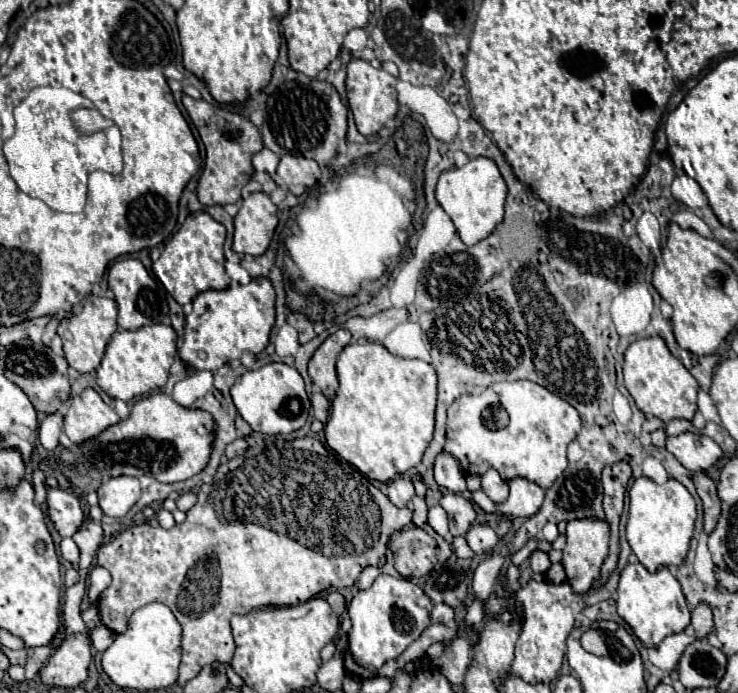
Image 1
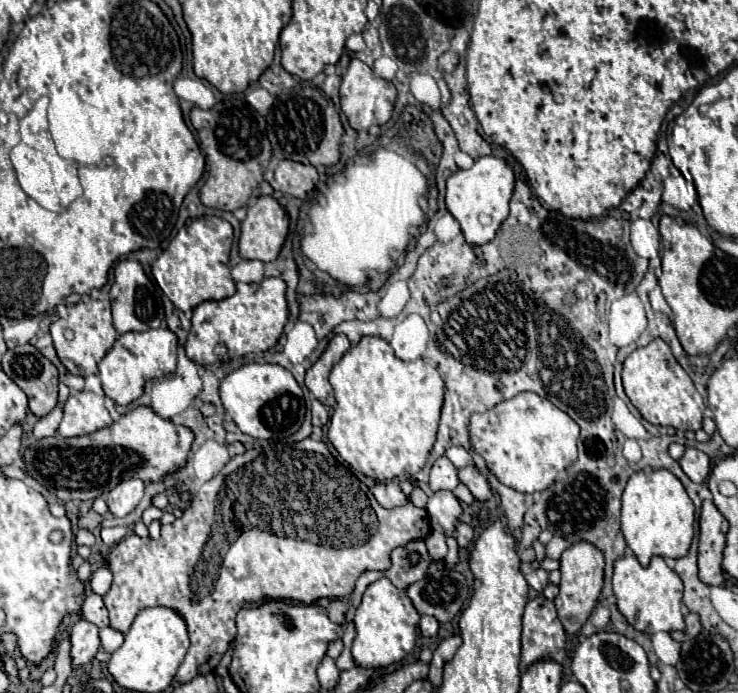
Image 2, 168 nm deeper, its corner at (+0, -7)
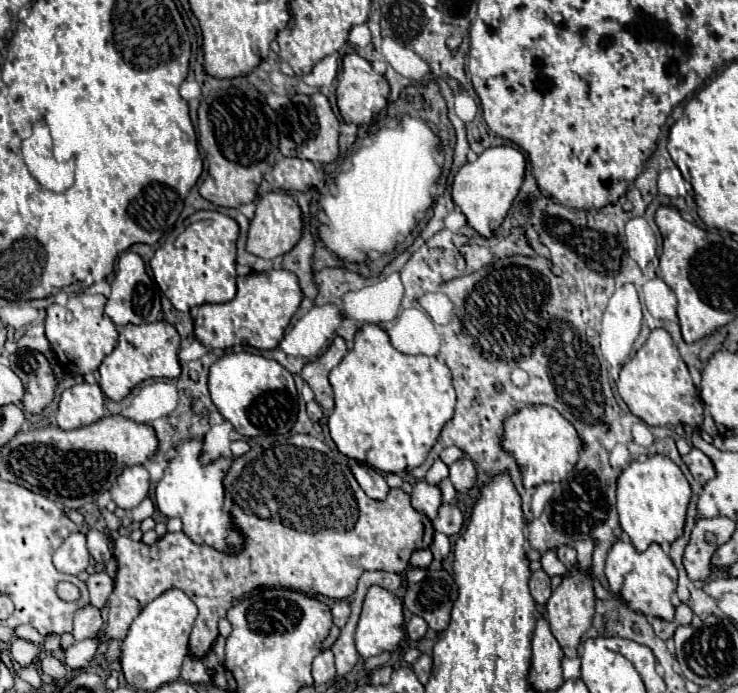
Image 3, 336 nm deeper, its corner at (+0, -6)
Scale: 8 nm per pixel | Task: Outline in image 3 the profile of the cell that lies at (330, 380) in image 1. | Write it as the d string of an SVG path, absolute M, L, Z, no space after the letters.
M336 336L334 342L330 344L330 348L322 356L318 356L314 362L304 364L304 368L302 368L302 378L310 384L310 388L314 392L314 400L318 402L318 406L322 410L334 408L334 394L332 394L332 386L328 382L328 374L344 358L346 352L348 352L348 348L346 348L344 338Z

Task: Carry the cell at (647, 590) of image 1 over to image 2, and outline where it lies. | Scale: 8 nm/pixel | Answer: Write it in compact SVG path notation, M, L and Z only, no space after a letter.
M634 555L618 559L614 563L614 597L618 611L640 633L654 635L658 631L684 631L682 581L662 557L654 557L648 567L642 567Z

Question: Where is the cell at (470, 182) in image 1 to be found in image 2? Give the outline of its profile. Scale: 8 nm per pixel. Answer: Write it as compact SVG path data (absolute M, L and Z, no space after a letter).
M480 157L472 169L456 171L446 181L446 207L460 223L462 233L470 245L484 245L494 239L498 227L508 217L508 201L514 191L514 173L504 159Z

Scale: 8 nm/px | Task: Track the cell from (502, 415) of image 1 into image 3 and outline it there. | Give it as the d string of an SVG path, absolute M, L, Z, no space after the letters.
M552 406L522 408L504 424L504 448L510 450L522 470L526 488L536 488L544 482L560 482L576 466L582 442L572 424Z

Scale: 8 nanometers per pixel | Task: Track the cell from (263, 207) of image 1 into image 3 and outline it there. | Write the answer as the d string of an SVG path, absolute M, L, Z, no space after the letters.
M268 192L266 196L260 198L256 216L250 222L246 250L254 256L260 256L260 258L284 256L286 252L290 252L296 246L300 236L302 236L302 212L300 212L298 202L290 194Z

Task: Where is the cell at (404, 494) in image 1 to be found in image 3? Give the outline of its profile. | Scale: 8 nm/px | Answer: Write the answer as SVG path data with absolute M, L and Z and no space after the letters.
M358 462L352 466L352 474L356 478L356 482L360 484L360 488L374 500L384 500L388 494L388 484L384 482L382 474L376 472L374 468L370 468L364 462Z

